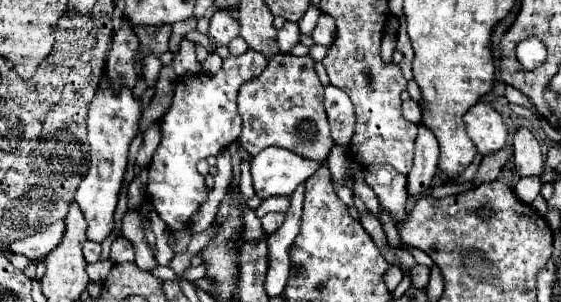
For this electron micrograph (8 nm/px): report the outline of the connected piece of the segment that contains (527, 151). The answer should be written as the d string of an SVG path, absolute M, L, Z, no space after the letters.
M520 126L514 132L512 148L514 148L514 166L518 176L540 176L540 172L544 170L544 158L532 130Z

